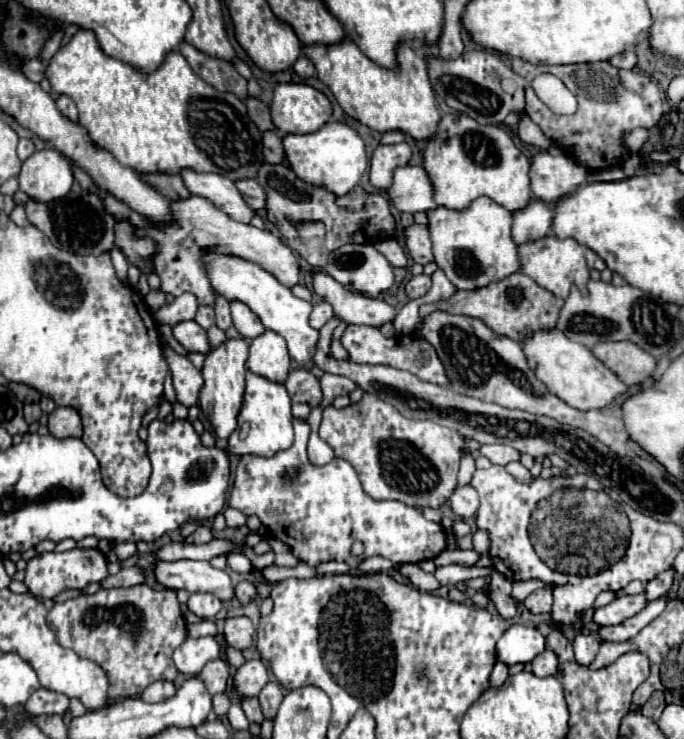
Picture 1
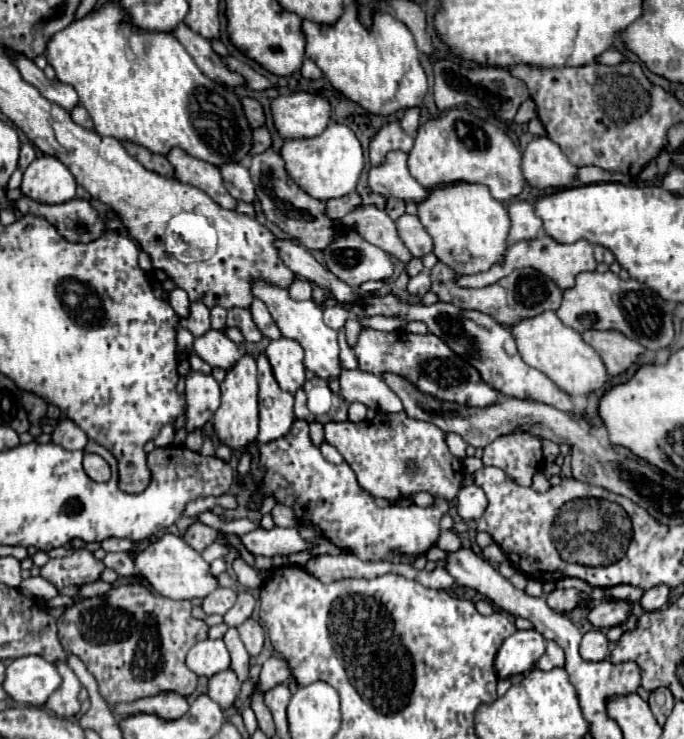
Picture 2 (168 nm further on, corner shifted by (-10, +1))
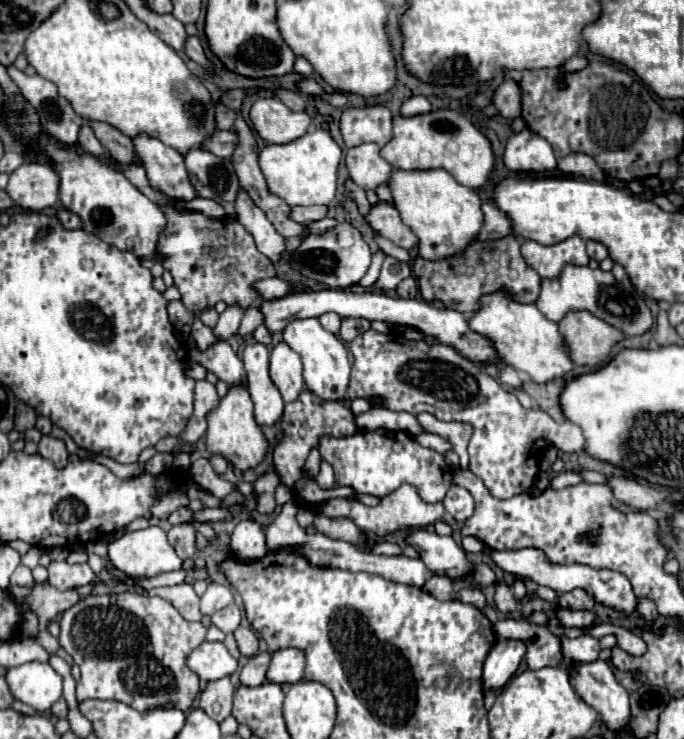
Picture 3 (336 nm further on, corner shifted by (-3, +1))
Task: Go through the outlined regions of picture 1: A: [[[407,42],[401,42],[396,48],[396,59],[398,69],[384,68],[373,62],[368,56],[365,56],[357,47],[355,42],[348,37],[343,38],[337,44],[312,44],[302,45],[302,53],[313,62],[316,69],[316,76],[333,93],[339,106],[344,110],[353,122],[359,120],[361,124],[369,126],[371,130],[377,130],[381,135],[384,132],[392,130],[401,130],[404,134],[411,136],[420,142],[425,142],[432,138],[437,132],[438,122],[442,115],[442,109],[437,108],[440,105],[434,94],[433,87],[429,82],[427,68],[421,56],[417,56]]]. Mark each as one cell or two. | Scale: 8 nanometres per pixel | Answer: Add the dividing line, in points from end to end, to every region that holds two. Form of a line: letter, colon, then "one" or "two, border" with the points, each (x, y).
A: one

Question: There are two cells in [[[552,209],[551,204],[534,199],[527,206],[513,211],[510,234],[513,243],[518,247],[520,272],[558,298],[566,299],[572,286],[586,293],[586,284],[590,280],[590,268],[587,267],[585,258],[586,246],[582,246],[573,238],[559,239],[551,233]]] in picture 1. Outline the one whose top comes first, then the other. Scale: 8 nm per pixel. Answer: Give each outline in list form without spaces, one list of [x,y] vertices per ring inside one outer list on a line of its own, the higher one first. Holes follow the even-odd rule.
[[[534,199],[527,206],[512,213],[511,239],[517,247],[525,242],[532,242],[551,232],[553,206]]]
[[[553,233],[532,242],[525,242],[518,247],[520,272],[529,276],[548,292],[558,298],[566,299],[571,287],[575,286],[582,293],[586,293],[586,284],[590,280],[590,268],[585,258],[586,246],[582,246],[573,238],[559,239]]]

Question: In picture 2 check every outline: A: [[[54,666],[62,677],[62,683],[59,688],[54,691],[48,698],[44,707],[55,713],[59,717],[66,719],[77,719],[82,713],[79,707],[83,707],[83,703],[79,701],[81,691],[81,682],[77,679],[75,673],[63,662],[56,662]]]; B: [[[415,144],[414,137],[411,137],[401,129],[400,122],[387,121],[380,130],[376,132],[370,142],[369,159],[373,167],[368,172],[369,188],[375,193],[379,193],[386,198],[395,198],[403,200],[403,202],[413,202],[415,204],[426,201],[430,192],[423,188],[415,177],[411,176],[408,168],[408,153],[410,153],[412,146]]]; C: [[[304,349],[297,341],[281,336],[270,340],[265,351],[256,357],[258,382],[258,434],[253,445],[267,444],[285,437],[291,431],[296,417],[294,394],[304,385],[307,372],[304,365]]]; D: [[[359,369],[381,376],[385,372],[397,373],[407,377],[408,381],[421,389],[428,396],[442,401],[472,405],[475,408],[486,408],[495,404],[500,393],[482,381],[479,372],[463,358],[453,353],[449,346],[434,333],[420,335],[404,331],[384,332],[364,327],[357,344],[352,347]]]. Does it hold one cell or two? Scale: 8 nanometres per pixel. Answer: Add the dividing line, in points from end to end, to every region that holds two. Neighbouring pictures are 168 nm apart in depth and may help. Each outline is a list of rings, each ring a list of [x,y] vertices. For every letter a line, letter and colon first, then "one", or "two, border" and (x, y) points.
A: one
B: two, border (407, 154), (404, 151), (392, 150), (383, 162), (373, 166)
C: two, border (264, 352), (276, 382), (293, 394)
D: one

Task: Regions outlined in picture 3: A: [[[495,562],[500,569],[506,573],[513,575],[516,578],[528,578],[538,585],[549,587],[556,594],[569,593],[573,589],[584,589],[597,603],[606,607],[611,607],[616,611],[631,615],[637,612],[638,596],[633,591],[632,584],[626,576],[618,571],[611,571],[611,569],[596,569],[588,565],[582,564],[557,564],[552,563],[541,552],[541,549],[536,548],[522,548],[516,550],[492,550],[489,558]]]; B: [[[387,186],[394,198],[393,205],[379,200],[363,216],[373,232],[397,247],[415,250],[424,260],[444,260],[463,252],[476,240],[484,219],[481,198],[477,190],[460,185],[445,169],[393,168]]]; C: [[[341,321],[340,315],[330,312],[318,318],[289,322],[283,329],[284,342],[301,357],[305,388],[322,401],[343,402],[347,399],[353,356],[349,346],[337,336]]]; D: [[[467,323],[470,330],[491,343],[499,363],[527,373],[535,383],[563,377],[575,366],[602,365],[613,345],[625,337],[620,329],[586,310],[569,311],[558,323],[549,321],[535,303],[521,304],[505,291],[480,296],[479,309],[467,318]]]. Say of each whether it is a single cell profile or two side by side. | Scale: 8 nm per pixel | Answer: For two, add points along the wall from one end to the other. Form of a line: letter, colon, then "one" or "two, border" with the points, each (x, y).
A: one
B: two, border (393, 204), (401, 220), (417, 239), (415, 250)
C: two, border (317, 318), (327, 330), (336, 335)
D: two, border (557, 323), (562, 342), (575, 365)

